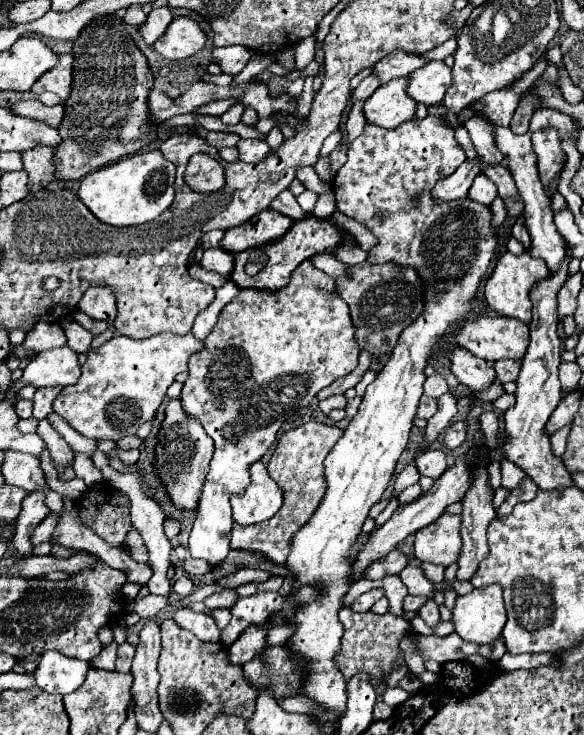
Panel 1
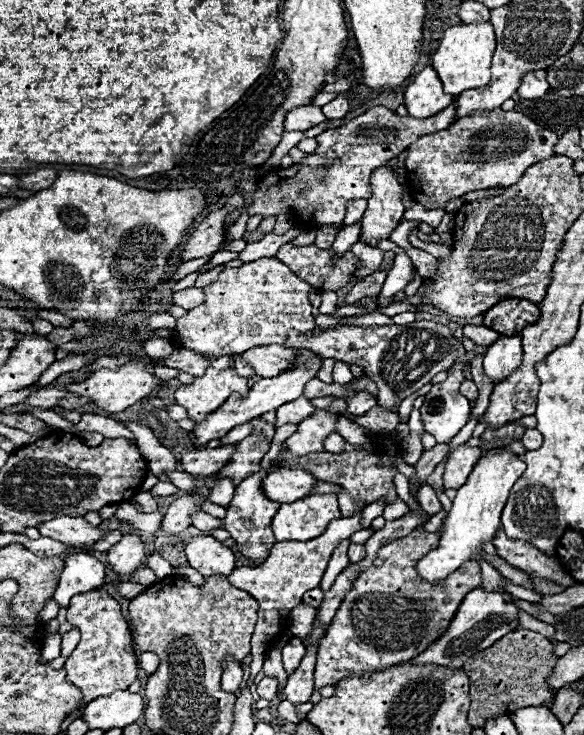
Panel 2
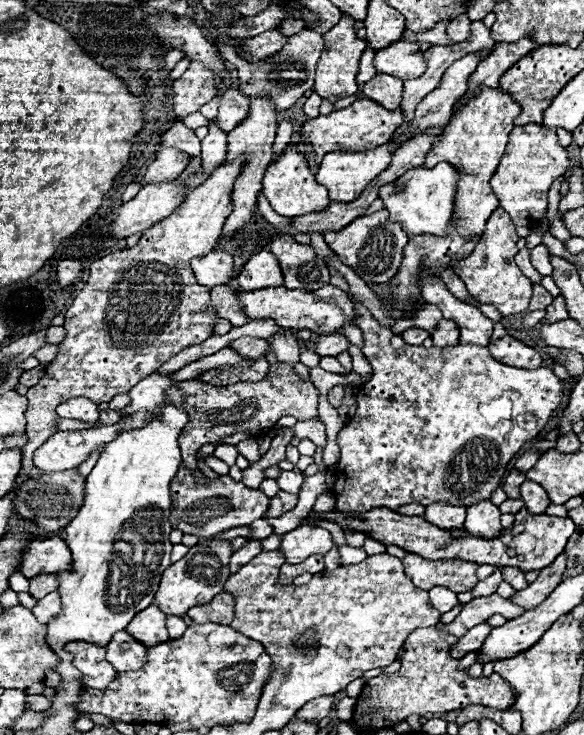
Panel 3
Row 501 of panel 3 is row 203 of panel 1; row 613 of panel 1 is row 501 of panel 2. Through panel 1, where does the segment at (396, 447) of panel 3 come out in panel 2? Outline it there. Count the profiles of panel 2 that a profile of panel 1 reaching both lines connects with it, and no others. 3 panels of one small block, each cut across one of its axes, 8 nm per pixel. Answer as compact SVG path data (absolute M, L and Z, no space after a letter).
M312 494L292 504L282 504L272 520L276 542L318 538L332 520L342 516L338 502L330 504L332 498L336 494Z

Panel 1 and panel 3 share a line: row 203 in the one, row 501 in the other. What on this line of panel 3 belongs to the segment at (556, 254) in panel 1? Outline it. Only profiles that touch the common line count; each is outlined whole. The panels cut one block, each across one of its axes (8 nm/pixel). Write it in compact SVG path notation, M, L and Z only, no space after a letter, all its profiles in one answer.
M524 480L520 486L520 492L522 492L524 506L528 508L530 514L544 514L546 508L550 506L550 498L544 492L544 488L540 488L540 484L532 480Z

